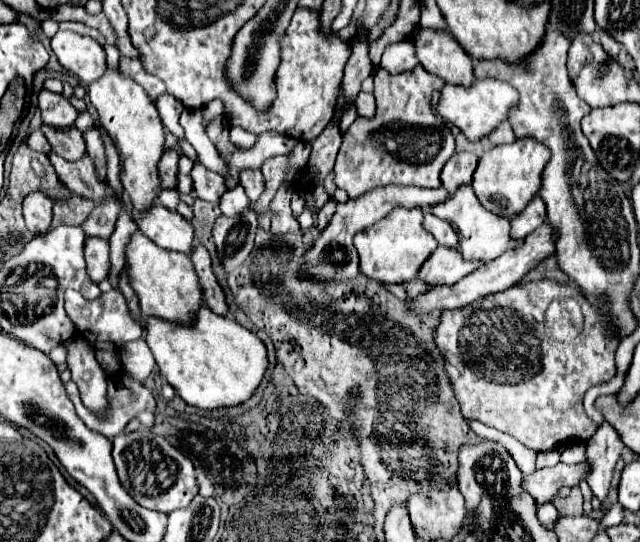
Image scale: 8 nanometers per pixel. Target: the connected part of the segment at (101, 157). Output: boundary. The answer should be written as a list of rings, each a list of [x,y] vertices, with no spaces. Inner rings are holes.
[[[98,129],[94,131],[88,131],[84,133],[84,139],[86,139],[86,147],[88,147],[88,153],[90,157],[94,159],[96,167],[98,167],[98,179],[106,177],[106,153],[104,153],[104,141],[98,133]]]

